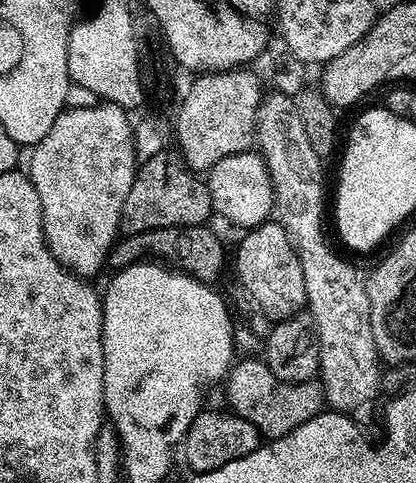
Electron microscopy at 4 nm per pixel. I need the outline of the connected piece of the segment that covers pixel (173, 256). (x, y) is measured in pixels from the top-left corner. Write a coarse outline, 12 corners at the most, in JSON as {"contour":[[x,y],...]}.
{"contour":[[205,225],[118,238],[112,270],[151,256],[212,284],[225,263]]}

